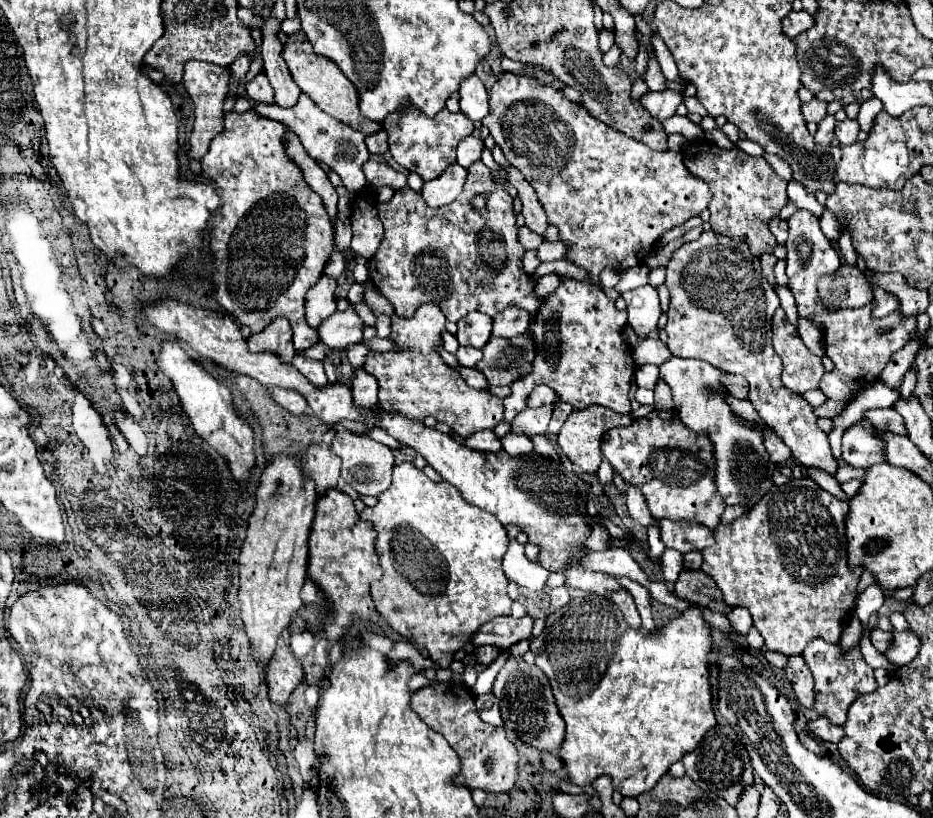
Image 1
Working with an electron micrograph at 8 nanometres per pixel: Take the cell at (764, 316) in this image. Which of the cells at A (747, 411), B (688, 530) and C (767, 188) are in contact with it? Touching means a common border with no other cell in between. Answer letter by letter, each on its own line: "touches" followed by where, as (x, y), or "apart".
A: touches (757, 412)
B: apart
C: touches (737, 241)

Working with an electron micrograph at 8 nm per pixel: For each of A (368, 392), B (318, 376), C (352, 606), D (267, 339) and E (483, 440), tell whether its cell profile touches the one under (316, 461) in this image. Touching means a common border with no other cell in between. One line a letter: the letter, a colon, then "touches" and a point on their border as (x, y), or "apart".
A: apart
B: apart
C: touches (329, 488)
D: apart
E: apart

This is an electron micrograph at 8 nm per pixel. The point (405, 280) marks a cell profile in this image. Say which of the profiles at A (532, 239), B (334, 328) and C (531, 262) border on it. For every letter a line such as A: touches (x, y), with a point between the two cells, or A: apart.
A: touches (519, 240)
B: apart
C: touches (522, 265)

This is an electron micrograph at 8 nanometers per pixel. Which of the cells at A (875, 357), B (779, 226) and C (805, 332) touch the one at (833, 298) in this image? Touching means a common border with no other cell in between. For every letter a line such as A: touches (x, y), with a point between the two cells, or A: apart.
A: touches (839, 307)
B: apart
C: apart

